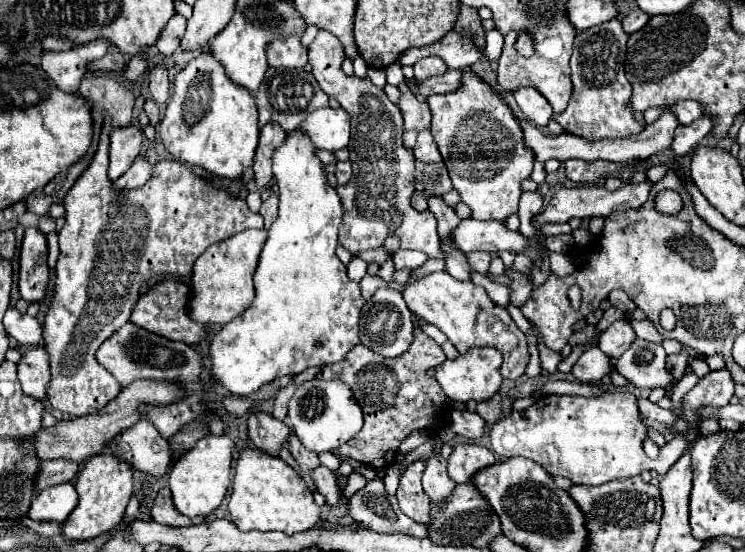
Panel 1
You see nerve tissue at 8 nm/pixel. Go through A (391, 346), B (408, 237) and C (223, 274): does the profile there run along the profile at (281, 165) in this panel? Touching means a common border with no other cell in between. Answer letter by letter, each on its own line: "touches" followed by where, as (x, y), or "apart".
A: touches (358, 322)
B: touches (342, 216)
C: touches (253, 282)

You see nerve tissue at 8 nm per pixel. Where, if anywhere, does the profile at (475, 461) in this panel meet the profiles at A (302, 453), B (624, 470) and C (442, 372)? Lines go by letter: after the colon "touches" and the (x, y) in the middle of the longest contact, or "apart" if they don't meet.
A: apart
B: touches (494, 453)
C: apart

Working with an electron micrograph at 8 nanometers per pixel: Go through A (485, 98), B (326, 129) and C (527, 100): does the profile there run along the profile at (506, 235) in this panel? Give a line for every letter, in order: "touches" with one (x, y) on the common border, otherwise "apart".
A: touches (488, 219)
B: apart
C: apart

